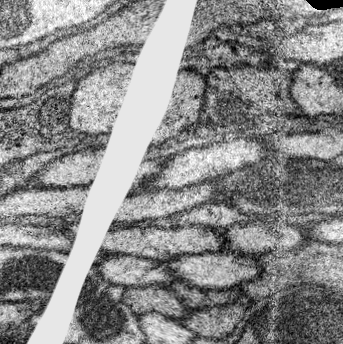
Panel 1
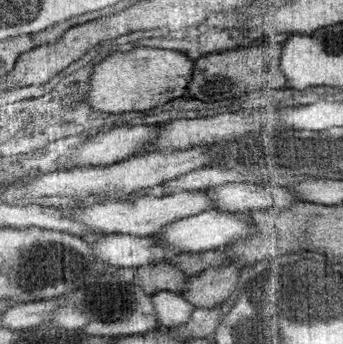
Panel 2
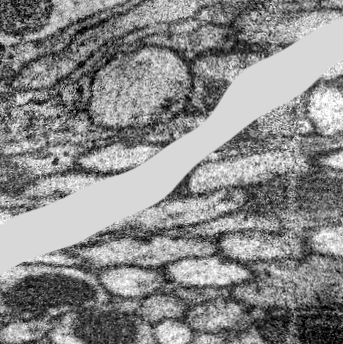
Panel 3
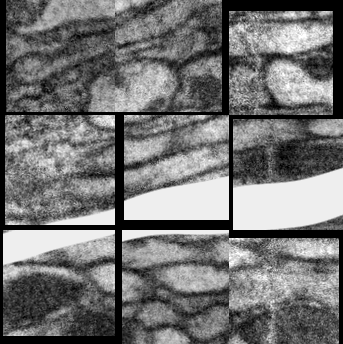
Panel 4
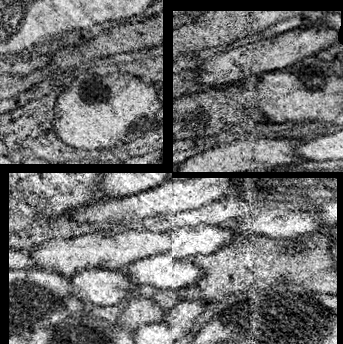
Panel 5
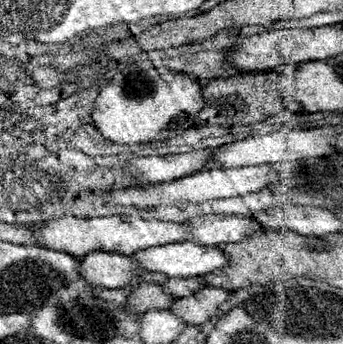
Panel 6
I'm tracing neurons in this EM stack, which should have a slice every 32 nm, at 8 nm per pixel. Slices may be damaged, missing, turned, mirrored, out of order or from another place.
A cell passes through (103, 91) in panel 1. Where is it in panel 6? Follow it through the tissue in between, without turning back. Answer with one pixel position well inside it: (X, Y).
(141, 106)

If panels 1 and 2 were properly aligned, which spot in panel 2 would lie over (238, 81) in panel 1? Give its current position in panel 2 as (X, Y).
(230, 64)

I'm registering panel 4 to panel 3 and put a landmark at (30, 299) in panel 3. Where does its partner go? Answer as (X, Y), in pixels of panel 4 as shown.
(27, 305)

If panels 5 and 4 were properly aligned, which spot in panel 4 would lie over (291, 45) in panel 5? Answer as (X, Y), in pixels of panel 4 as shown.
(299, 36)

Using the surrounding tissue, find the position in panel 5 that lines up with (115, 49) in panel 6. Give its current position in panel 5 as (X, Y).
(71, 55)

